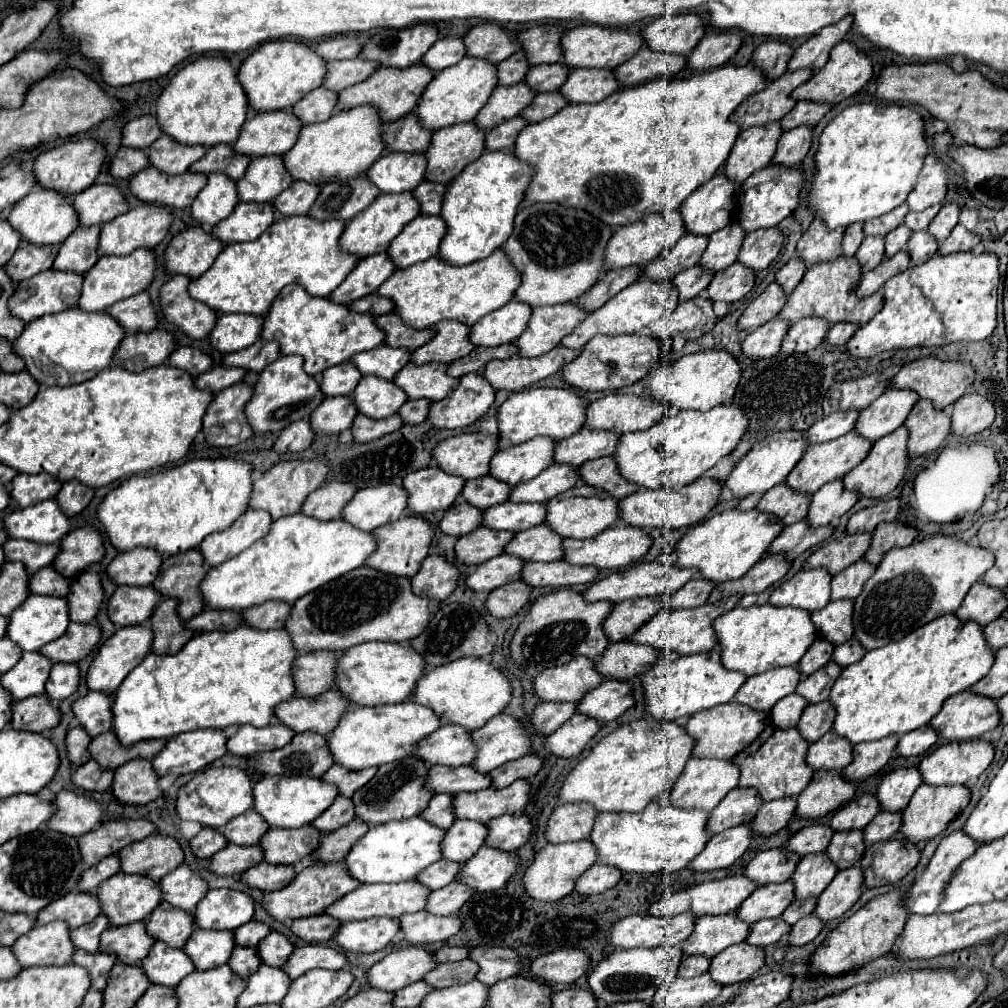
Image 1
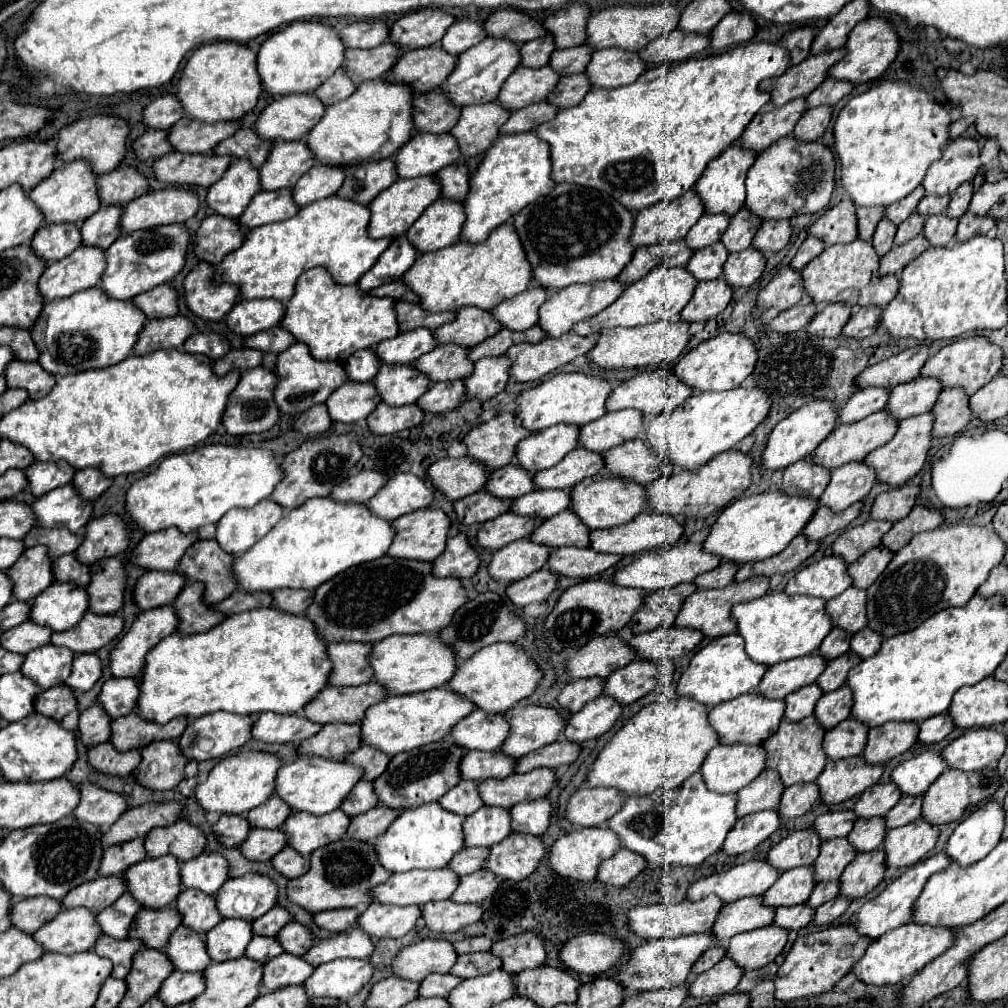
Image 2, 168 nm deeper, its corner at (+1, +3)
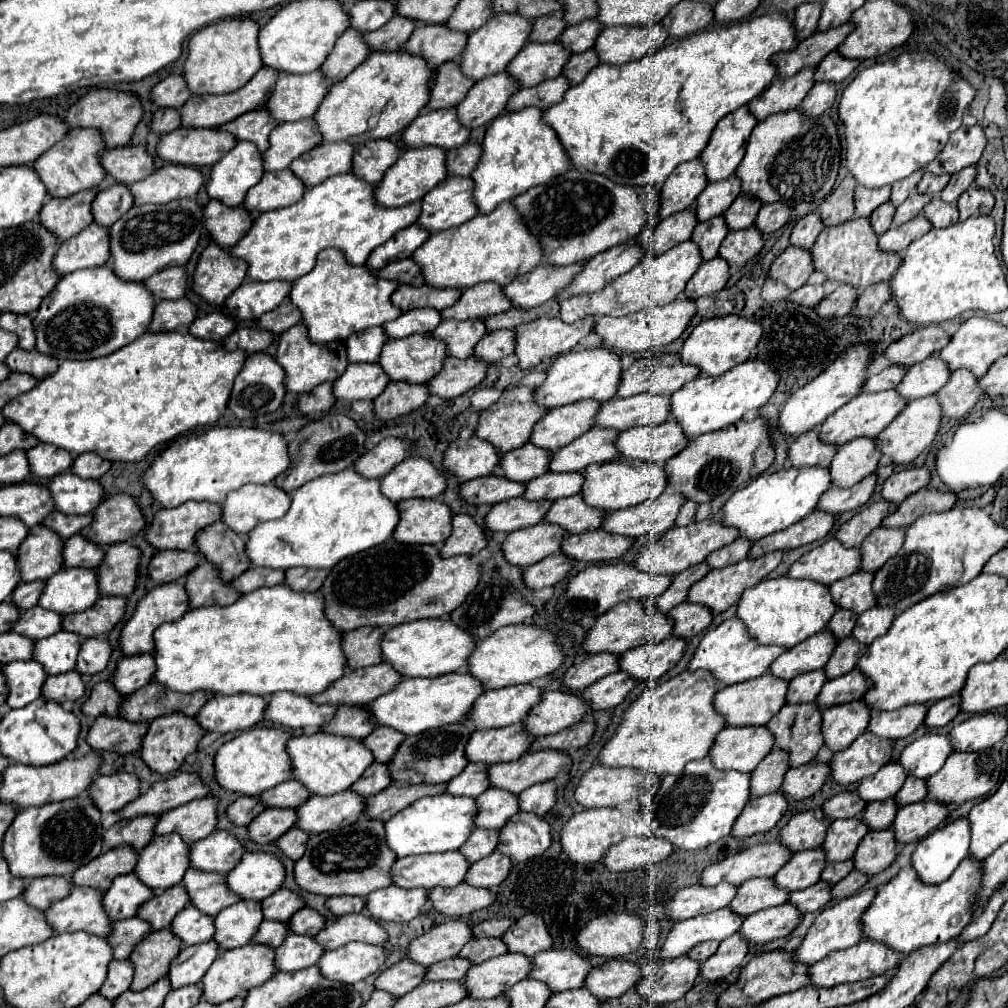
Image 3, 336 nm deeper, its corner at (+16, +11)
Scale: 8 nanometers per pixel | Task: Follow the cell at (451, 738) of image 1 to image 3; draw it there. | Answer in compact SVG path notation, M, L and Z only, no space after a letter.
M516 684L498 690L486 690L474 704L466 724L478 730L502 728L522 722L540 702L542 688L532 684Z

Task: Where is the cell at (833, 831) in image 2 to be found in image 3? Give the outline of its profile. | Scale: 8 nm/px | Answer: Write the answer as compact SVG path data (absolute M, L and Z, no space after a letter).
M842 792L824 804L824 814L828 814L828 818L832 820L854 818L854 816L860 816L864 808L866 808L866 802L856 792Z

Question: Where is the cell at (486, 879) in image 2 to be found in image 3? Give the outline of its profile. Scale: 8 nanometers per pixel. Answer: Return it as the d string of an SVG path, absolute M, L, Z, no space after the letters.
M494 852L472 864L466 882L478 888L492 888L498 886L512 872L512 868L514 868L512 858L504 856L502 852Z

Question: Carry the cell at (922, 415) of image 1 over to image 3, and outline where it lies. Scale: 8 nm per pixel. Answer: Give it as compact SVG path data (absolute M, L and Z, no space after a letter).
M956 370L950 382L938 390L938 398L946 418L962 418L984 396L984 388L978 384L978 376L970 370Z

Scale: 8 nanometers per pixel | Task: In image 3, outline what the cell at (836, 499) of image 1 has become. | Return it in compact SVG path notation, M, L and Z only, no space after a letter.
M862 436L840 446L836 458L830 464L834 484L842 488L854 486L864 476L876 470L880 458L882 458L882 452L876 448L874 438Z

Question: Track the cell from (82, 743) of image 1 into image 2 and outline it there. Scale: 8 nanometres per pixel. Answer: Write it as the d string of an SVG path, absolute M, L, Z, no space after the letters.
M91 706L85 712L81 712L81 716L79 716L79 738L81 738L81 742L87 748L97 746L99 742L107 742L111 736L109 722L111 722L111 718L99 706Z

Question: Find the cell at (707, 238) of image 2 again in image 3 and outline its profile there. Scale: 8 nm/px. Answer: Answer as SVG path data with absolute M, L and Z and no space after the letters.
M732 174L726 180L708 182L704 192L696 200L698 222L704 222L712 216L726 212L738 194L740 194L740 178L736 178L736 174Z

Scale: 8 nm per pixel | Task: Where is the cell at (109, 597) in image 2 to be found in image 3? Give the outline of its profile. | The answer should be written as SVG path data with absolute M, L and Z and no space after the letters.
M128 542L106 548L106 560L100 564L100 594L102 596L130 596L136 590L138 566L142 552Z

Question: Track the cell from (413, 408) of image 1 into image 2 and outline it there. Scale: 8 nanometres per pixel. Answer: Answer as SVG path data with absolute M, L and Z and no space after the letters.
M463 380L439 382L439 384L433 384L417 400L417 406L425 414L441 414L441 412L447 412L447 410L455 410L463 402L463 396L465 396Z

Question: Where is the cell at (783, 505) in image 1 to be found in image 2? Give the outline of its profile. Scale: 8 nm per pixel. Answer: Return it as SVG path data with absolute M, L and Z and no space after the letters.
M811 456L787 466L783 472L781 492L789 492L791 496L805 496L805 498L819 498L829 484L829 470L815 466Z

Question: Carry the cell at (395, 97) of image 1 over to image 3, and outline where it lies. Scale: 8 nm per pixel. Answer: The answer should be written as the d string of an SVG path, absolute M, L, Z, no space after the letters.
M432 24L432 26L420 26L408 44L404 44L404 50L410 54L420 54L428 60L430 66L440 66L446 60L454 60L460 56L468 42L466 32L448 30L446 24Z

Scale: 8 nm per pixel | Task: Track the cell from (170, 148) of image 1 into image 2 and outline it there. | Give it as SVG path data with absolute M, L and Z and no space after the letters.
M181 118L169 130L169 144L181 154L209 154L223 138L229 138L239 128L239 122L207 126L203 122Z

